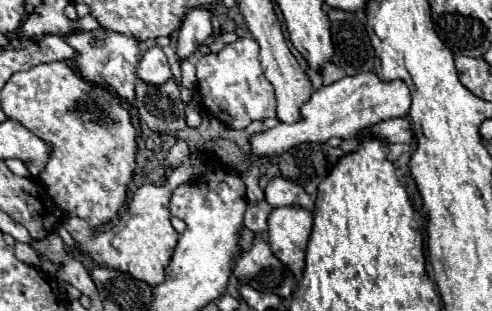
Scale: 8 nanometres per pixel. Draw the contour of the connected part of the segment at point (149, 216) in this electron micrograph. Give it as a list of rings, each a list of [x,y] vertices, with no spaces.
[[[170,183],[164,187],[142,185],[134,193],[120,221],[112,229],[100,235],[94,235],[92,227],[80,217],[68,217],[64,221],[64,227],[74,237],[76,245],[82,245],[82,249],[86,249],[98,265],[130,273],[134,279],[140,279],[150,287],[156,287],[156,283],[164,281],[164,267],[170,263],[172,251],[178,241],[178,233],[170,225],[170,209],[168,209],[170,195],[172,195]]]

